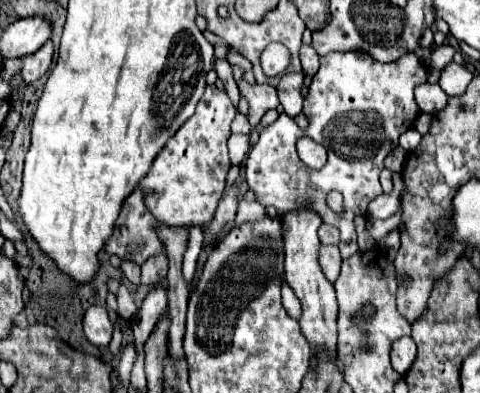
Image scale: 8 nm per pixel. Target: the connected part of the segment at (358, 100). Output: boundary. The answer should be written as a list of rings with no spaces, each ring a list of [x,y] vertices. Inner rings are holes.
[[[331,52],[319,60],[319,72],[313,76],[309,96],[303,104],[309,126],[303,130],[289,114],[281,112],[273,124],[261,130],[259,142],[249,150],[245,178],[263,206],[273,206],[285,212],[293,206],[309,204],[319,212],[325,224],[339,228],[339,250],[343,258],[349,258],[357,252],[353,218],[359,214],[365,216],[367,204],[383,194],[379,184],[383,160],[393,148],[397,148],[399,136],[419,116],[413,90],[427,80],[427,68],[423,68],[413,52],[407,52],[389,64],[377,62],[369,54],[361,52]],[[301,136],[311,136],[315,142],[325,146],[327,164],[321,170],[311,170],[301,158],[297,158],[295,142]],[[331,190],[339,190],[343,194],[343,214],[333,214],[327,206],[325,198]]]

